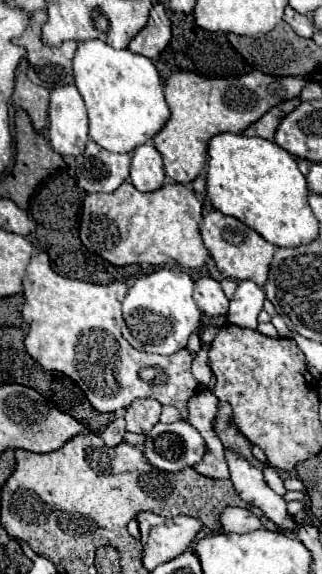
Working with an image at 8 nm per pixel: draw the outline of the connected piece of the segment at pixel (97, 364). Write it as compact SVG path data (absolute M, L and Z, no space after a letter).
M39 252L27 266L23 280L23 318L29 324L25 348L45 370L73 378L99 412L127 408L137 398L155 398L171 404L187 420L187 400L199 390L191 374L191 354L183 348L171 356L147 354L131 348L121 336L121 302L127 294L125 282L107 286L71 280L53 272L47 252Z

